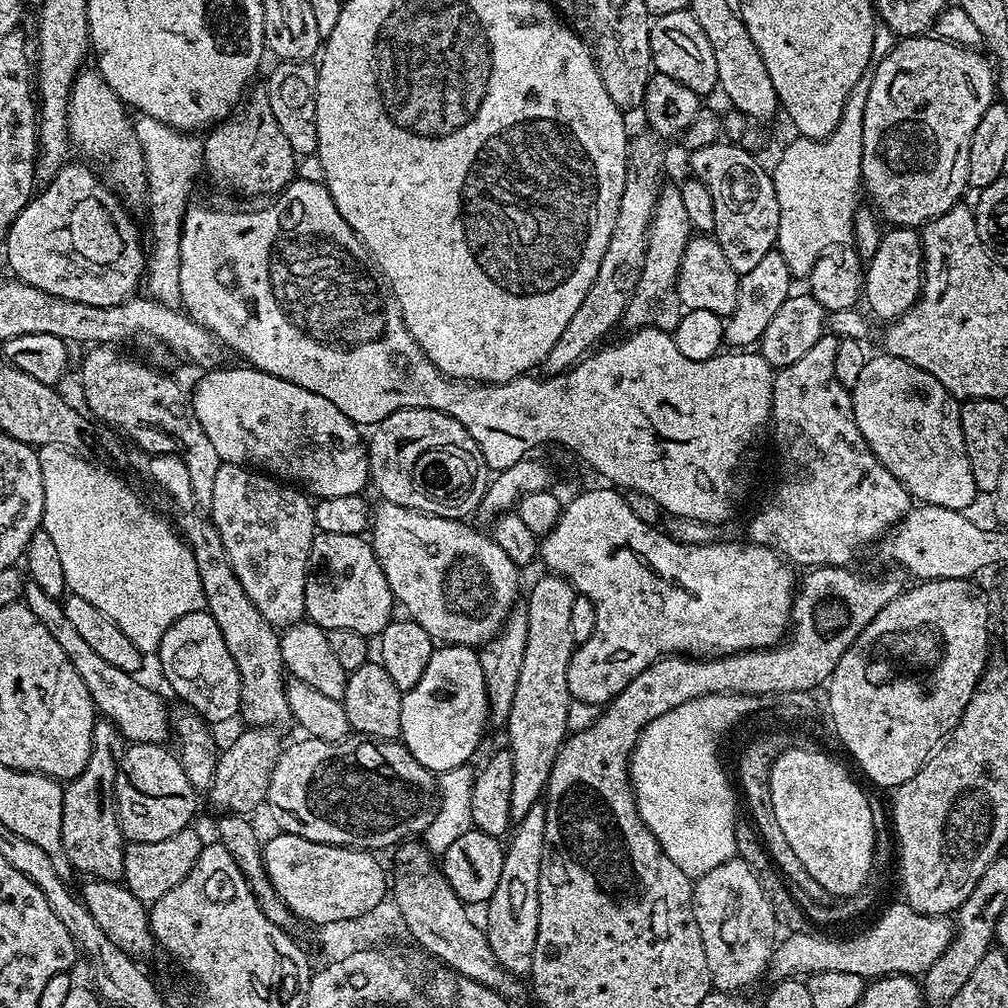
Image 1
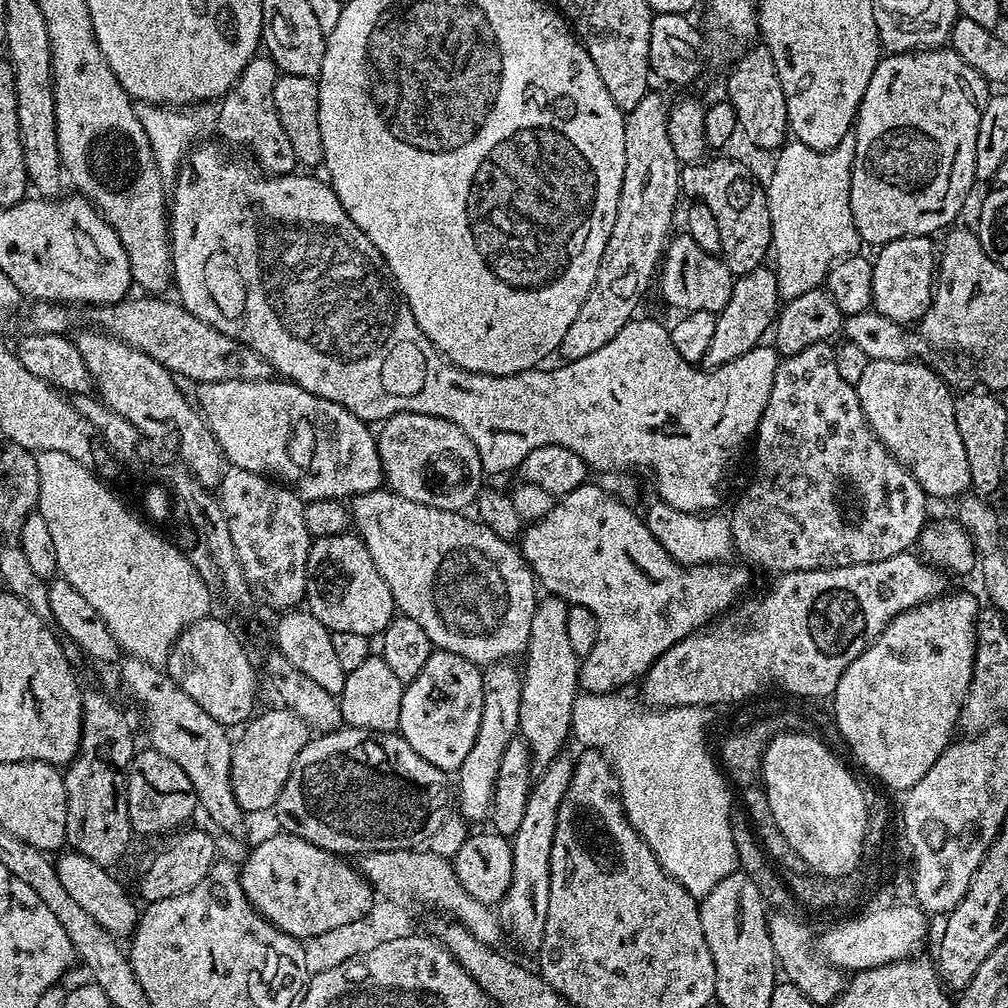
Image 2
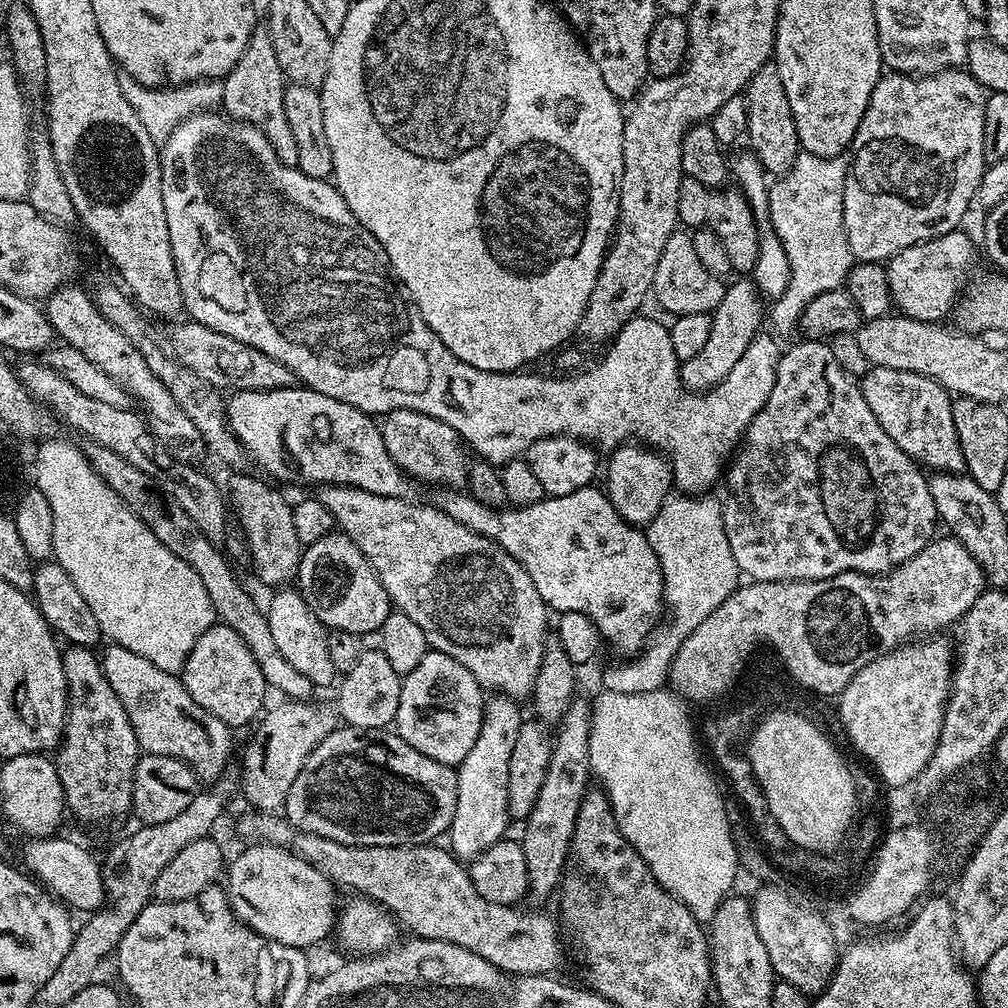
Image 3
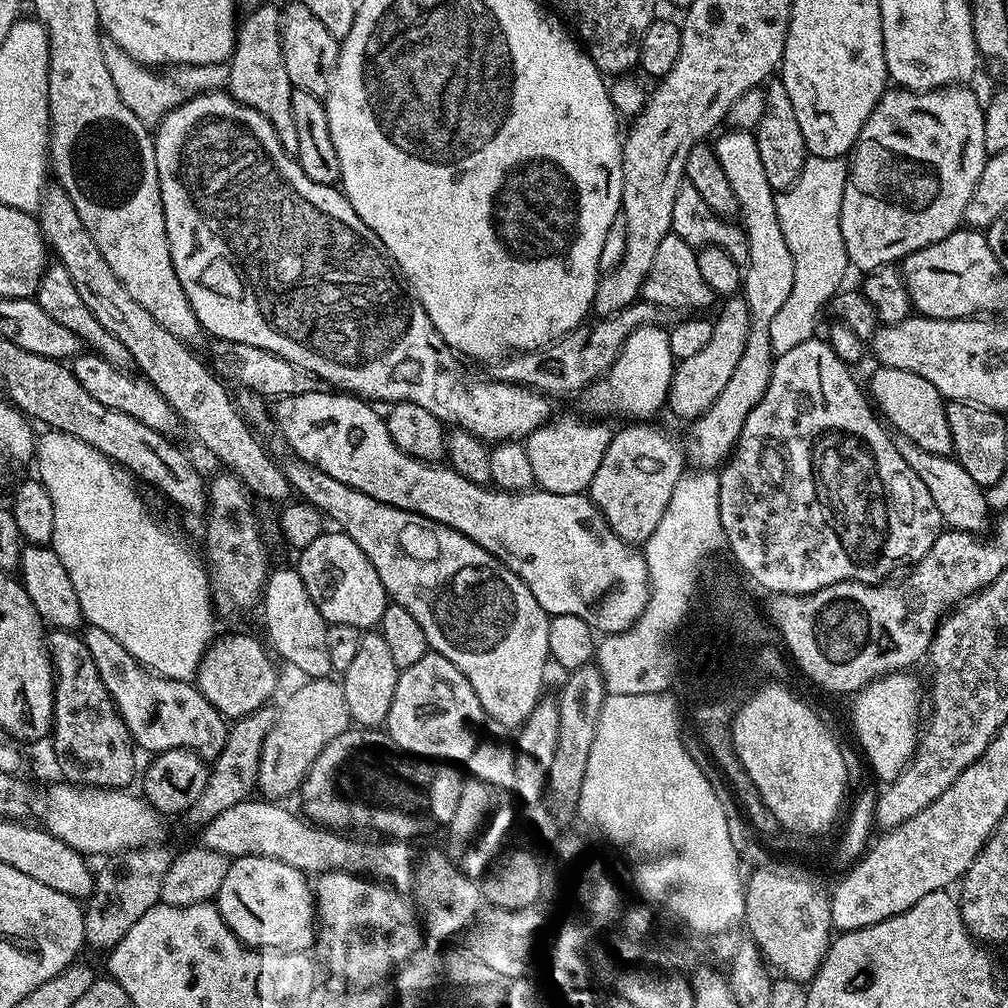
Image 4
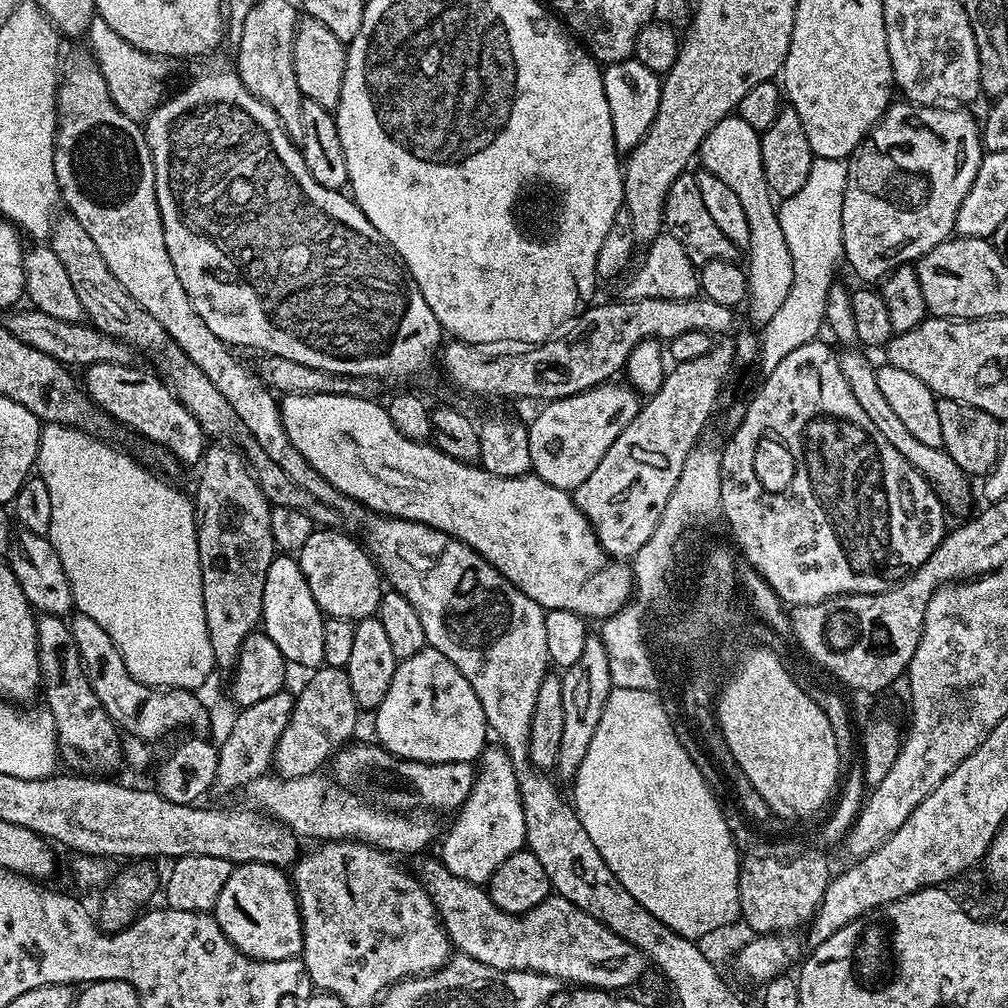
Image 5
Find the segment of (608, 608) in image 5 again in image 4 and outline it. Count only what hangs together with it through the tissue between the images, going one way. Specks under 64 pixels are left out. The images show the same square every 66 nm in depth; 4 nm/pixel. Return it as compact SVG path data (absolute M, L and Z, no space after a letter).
M325 390L323 392L311 392L310 394L298 394L297 396L285 396L277 399L275 404L274 420L278 425L278 432L280 428L279 435L288 441L288 447L297 456L301 456L303 460L310 462L318 470L330 474L330 478L338 478L338 482L346 482L346 486L354 486L354 490L362 490L362 494L370 494L370 498L378 498L378 502L386 502L390 506L398 506L402 510L410 510L414 514L422 514L434 522L445 524L462 534L466 534L466 538L478 542L478 546L482 546L482 550L494 554L507 568L512 568L514 574L518 574L518 578L522 578L522 582L526 582L526 586L535 596L546 598L546 607L552 616L574 614L591 624L597 633L607 634L610 632L627 632L632 623L640 617L642 610L646 610L650 589L648 586L648 567L644 561L643 551L639 547L626 543L622 538L618 538L618 534L614 534L614 530L606 522L606 518L598 510L598 506L592 501L591 496L587 494L554 494L543 490L501 492L495 486L475 484L470 478L462 478L462 474L458 474L452 467L445 466L443 463L414 458L410 454L403 452L394 442L394 438L390 438L387 419L381 413L379 416L372 409L375 407L359 396L341 394L336 390Z

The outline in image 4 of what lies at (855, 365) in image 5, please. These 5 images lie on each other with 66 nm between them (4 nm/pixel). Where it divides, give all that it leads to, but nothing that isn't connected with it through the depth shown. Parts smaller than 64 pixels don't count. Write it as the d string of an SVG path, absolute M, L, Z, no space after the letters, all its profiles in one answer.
M899 434L893 435L892 441L898 454L906 458L906 466L910 466L910 470L914 470L918 478L922 478L926 490L930 490L930 498L934 498L934 506L938 506L938 514L942 514L945 525L949 529L977 534L989 531L990 509L985 489L980 488L978 482L974 482L974 478L966 474L966 470L962 470L962 466L955 458L951 455L930 454L930 450L922 450L918 442Z

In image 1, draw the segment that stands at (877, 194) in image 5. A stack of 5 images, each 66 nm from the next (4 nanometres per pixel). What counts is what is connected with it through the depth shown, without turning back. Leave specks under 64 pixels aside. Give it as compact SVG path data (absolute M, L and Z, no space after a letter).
M932 34L897 39L895 46L871 69L862 118L860 174L863 191L868 191L872 199L871 207L885 221L888 219L889 225L919 229L961 203L960 195L968 188L966 161L970 138L995 96L994 68L983 51L963 48Z

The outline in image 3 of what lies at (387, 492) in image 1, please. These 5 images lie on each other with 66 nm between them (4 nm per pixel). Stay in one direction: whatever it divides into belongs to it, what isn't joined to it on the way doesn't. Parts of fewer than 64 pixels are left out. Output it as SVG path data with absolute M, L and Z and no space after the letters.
M394 410L383 417L382 431L390 458L394 458L405 476L424 484L444 484L440 486L448 490L460 490L467 485L466 448L459 434L446 426L446 422L438 422L438 418L430 418L414 410Z

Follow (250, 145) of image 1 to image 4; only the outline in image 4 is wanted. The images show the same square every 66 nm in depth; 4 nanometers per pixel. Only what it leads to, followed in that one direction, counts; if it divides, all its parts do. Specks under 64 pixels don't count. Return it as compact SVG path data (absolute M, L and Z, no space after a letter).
M260 4L248 17L241 19L236 32L236 45L230 57L227 91L238 102L258 110L274 126L278 142L287 156L298 154L298 130L294 127L294 110L290 107L293 94L290 74L286 74L286 58L282 58L279 7Z

